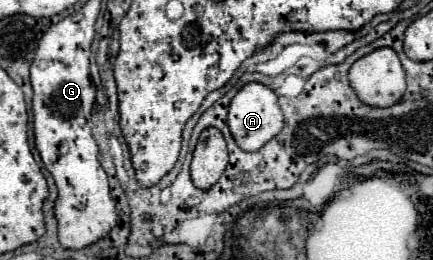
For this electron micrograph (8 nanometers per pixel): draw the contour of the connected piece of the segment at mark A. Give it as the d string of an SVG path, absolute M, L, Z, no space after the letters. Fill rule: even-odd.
M250 82L246 84L230 102L228 110L228 128L236 144L246 152L256 152L262 148L268 140L272 140L284 126L284 116L278 106L278 96L274 90L270 90L264 84Z

